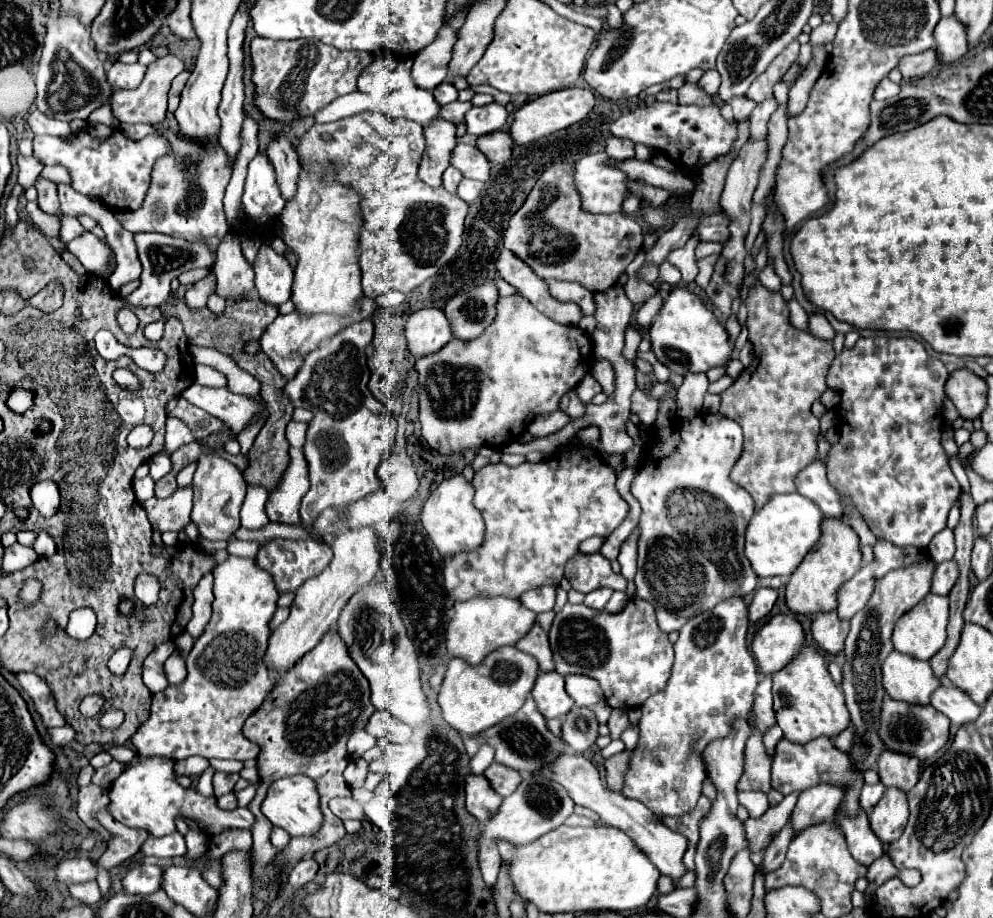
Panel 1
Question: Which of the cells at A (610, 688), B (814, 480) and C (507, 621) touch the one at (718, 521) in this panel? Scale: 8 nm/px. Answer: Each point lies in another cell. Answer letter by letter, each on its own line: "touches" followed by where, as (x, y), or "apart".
A: touches (655, 614)
B: apart
C: apart

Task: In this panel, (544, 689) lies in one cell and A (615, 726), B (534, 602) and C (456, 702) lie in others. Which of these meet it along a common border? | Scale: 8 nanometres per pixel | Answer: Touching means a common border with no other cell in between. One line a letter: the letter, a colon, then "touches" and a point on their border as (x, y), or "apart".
A: apart
B: apart
C: touches (534, 684)

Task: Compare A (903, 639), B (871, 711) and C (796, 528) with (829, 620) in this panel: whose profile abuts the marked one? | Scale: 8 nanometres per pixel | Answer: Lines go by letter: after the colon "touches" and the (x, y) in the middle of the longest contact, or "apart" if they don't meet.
A: apart
B: touches (846, 636)
C: apart

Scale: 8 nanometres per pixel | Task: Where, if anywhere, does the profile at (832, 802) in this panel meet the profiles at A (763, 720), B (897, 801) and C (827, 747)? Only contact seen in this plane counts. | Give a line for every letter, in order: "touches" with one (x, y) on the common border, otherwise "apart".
A: apart
B: apart
C: touches (828, 783)

